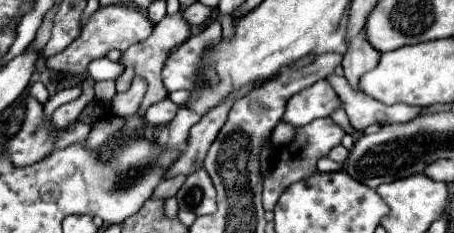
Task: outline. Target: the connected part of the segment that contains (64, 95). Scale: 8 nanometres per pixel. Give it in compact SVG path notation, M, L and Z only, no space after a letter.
M68 87L68 89L58 91L58 93L56 93L54 97L50 97L50 101L44 105L44 115L50 119L52 113L54 113L60 105L64 105L64 103L68 103L68 101L74 101L76 97L80 97L80 93L82 93L80 87Z

